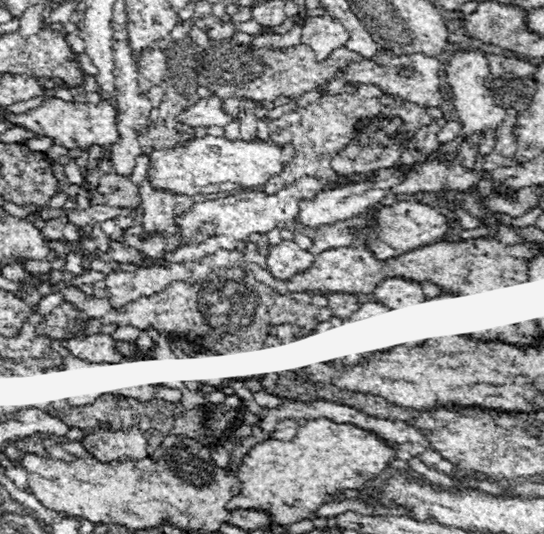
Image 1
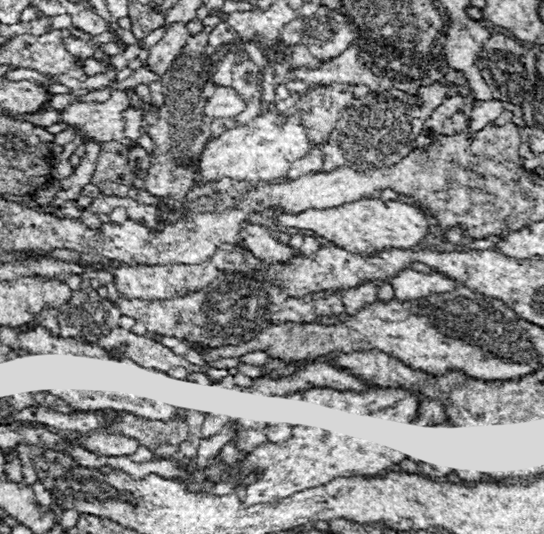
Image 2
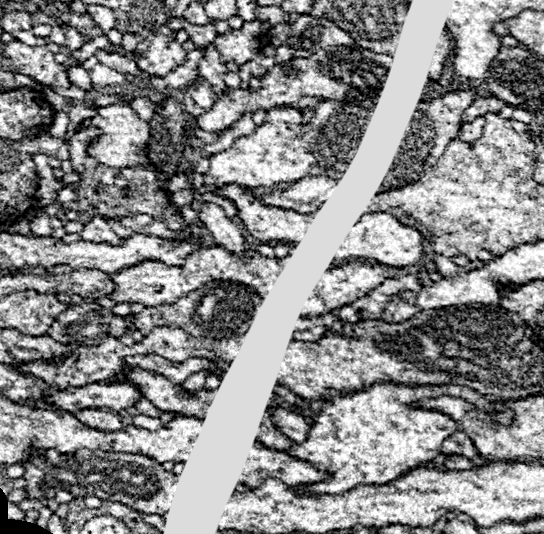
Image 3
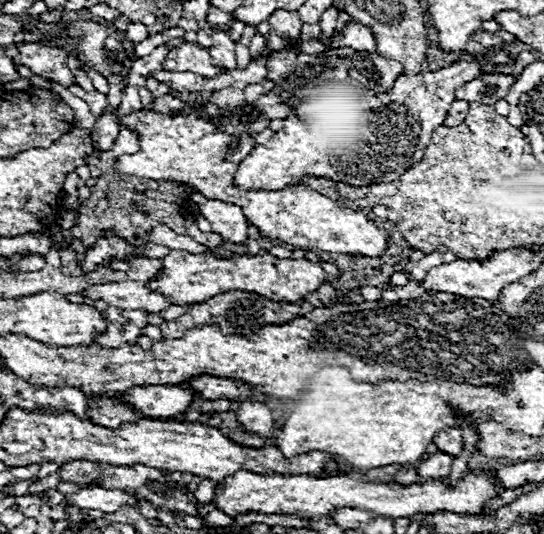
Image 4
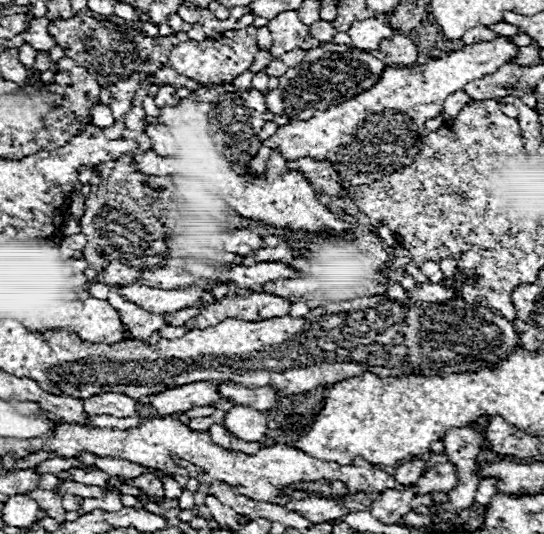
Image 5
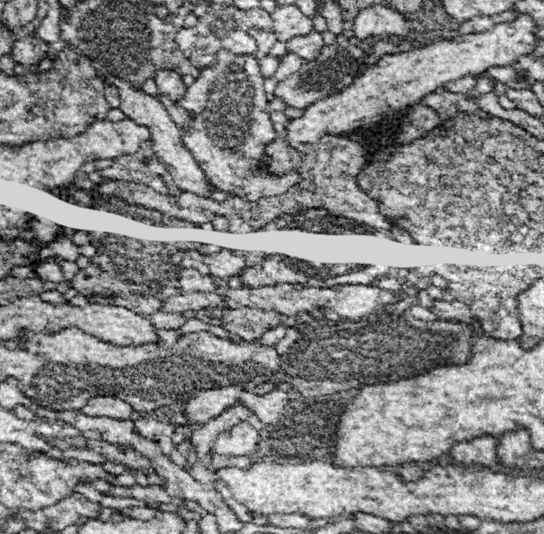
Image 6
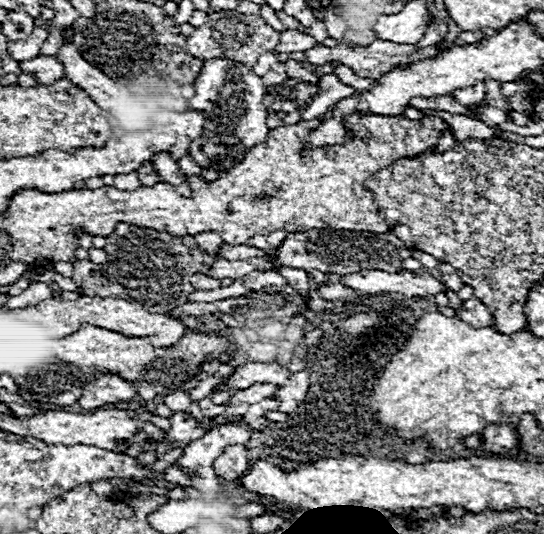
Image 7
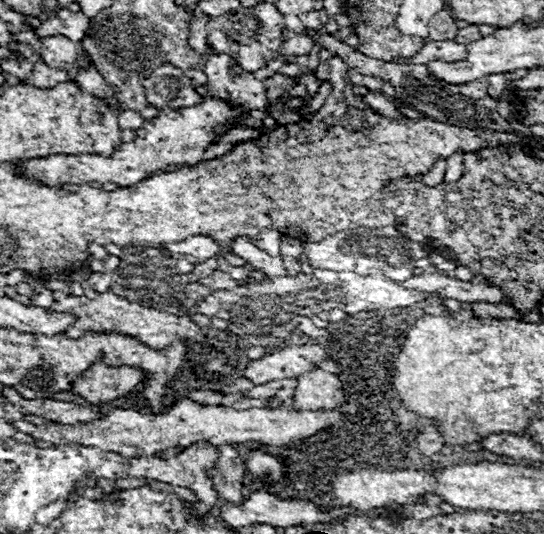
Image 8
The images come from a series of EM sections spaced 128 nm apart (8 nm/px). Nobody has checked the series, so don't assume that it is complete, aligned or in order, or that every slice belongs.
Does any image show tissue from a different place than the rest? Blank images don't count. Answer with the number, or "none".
none

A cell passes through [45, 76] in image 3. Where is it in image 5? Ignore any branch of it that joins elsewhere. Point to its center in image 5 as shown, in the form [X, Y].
[42, 64]

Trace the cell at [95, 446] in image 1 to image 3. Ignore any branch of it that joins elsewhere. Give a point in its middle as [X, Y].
[93, 418]

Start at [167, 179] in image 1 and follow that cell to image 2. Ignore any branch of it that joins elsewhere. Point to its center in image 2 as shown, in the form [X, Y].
[261, 150]

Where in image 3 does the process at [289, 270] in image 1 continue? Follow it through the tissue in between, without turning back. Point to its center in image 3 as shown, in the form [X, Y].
[225, 233]

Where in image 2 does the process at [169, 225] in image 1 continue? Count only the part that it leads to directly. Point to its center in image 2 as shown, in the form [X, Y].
[178, 134]

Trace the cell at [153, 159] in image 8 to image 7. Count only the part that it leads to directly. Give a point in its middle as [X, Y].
[56, 171]

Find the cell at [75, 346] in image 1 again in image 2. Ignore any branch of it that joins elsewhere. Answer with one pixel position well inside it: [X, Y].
[148, 354]

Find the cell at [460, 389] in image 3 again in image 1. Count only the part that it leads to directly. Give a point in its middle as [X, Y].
[292, 479]

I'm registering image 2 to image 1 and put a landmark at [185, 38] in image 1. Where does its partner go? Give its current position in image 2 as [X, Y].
[188, 28]

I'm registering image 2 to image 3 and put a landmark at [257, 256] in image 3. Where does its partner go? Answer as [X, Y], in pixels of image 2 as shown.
[273, 250]

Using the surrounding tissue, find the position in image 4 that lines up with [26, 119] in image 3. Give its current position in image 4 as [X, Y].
[37, 124]

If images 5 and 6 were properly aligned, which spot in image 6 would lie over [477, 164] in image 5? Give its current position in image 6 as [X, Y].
[478, 156]

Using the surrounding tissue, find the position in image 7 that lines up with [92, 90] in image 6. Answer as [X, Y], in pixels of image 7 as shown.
[90, 101]

